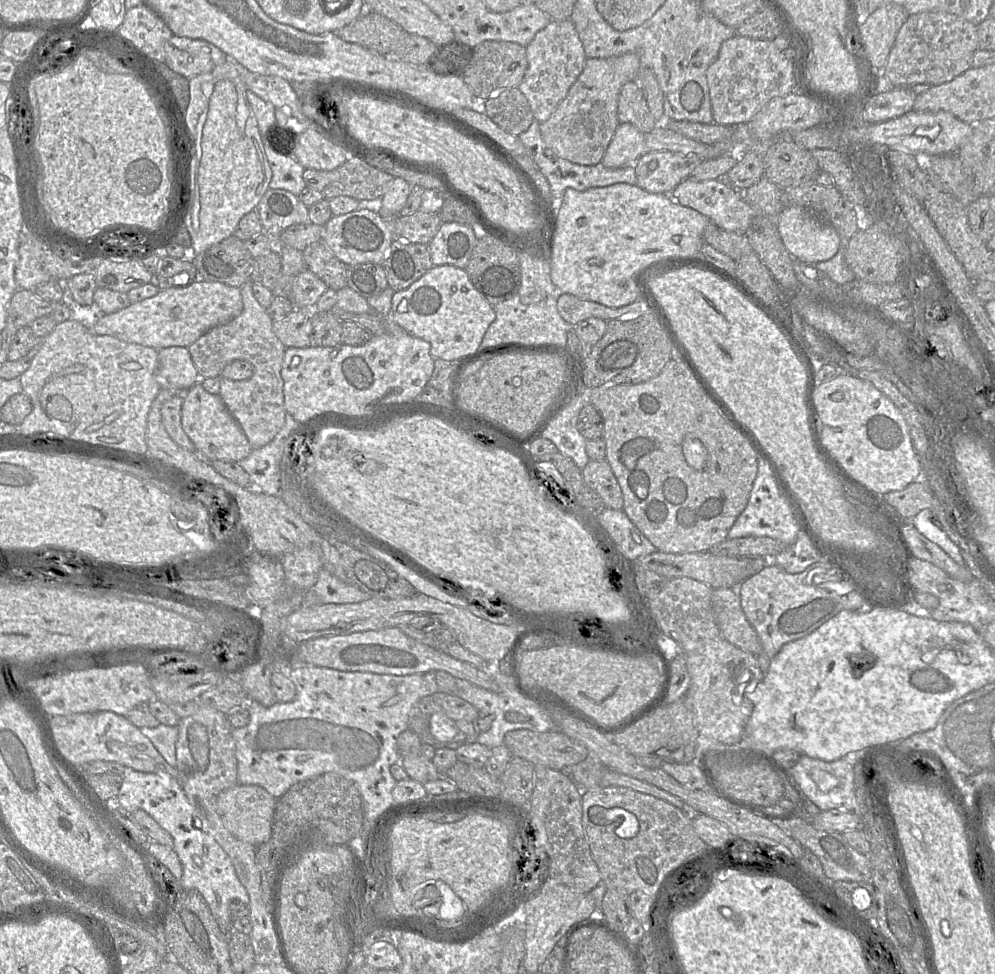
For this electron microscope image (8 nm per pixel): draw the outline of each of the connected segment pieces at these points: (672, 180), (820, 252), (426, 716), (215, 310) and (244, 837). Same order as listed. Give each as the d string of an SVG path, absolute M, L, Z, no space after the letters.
M671 151L644 153L635 163L636 185L654 194L670 194L705 159Z
M786 205L776 217L776 225L785 247L794 259L817 264L831 259L840 249L841 239L837 231L803 206Z
M437 692L423 697L413 706L408 719L408 729L419 736L421 743L429 744L435 749L456 750L477 741L481 733L478 718L478 710L471 703L454 694Z
M193 282L186 287L160 290L155 296L131 303L111 314L105 314L89 329L96 335L108 335L123 342L161 350L189 347L213 327L225 324L243 310L240 288L220 282Z
M237 783L235 786L221 792L217 796L216 802L217 811L231 834L237 839L257 847L271 838L276 800L258 785Z

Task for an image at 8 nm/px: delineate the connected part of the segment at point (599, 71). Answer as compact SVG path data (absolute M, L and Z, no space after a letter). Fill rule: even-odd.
M626 53L612 58L586 58L583 71L571 86L566 97L550 117L540 124L545 144L560 158L584 166L601 162L617 126L618 97L627 82L636 81L640 58Z

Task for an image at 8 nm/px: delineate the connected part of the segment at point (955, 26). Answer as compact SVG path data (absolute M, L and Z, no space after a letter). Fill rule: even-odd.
M921 12L910 15L899 29L881 74L893 87L910 87L913 84L940 85L972 68L973 56L978 50L977 25L948 12Z

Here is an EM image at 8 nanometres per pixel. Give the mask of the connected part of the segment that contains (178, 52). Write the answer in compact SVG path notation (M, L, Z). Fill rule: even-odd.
M173 35L165 44L164 63L186 78L208 73L227 58L223 51L202 39Z

